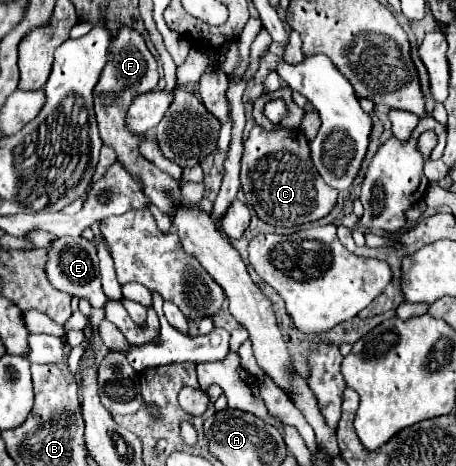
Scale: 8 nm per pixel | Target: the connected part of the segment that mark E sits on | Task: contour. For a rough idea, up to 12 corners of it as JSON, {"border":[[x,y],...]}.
{"border":[[57,237],[45,273],[63,293],[103,309],[99,257],[85,237]]}

